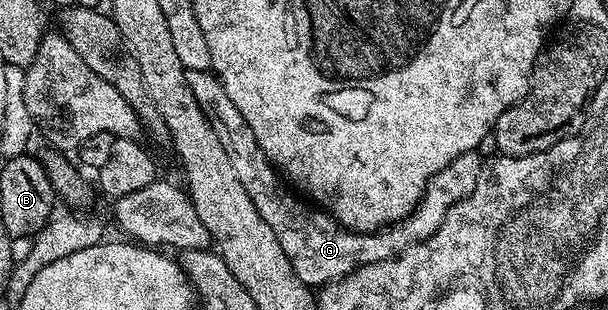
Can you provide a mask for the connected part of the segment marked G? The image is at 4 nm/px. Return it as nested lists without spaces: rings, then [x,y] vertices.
[[[211,70],[188,72],[188,84],[190,93],[194,93],[198,105],[202,105],[202,113],[206,113],[212,128],[226,145],[234,173],[238,173],[238,181],[242,181],[246,193],[250,193],[254,209],[258,209],[258,213],[262,213],[262,221],[274,229],[274,237],[278,239],[278,245],[282,245],[282,253],[286,253],[290,259],[294,273],[298,273],[300,280],[313,289],[319,289],[325,283],[333,283],[336,279],[344,279],[365,263],[379,263],[382,259],[393,258],[394,253],[428,239],[442,225],[446,213],[450,213],[454,204],[465,199],[474,185],[478,185],[481,152],[467,151],[462,153],[462,157],[454,157],[446,169],[442,169],[428,182],[419,205],[405,219],[379,231],[349,231],[319,206],[308,201],[299,203],[295,199],[297,196],[282,182],[266,153],[262,153],[258,141],[254,141],[254,133],[250,133],[250,125],[246,125],[242,113],[234,109],[230,97],[226,97],[226,89],[222,89],[219,79]]]

